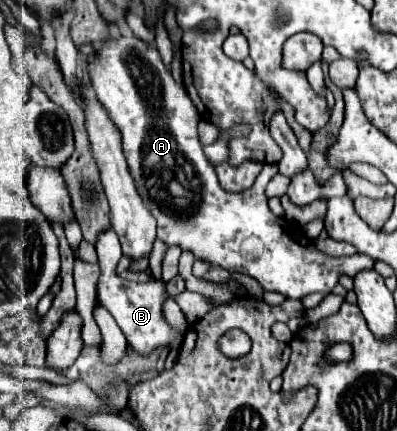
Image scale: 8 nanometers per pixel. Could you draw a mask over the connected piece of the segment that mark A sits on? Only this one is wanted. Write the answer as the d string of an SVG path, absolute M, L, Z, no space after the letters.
M128 33L128 35L122 35L122 37L118 37L118 39L106 41L102 47L98 47L98 51L96 51L96 55L94 55L92 63L90 63L90 75L92 75L92 89L94 89L94 93L96 93L98 101L100 101L100 105L108 111L108 117L112 119L112 123L114 123L114 125L118 127L118 131L120 131L124 157L126 157L128 169L130 169L130 173L132 173L132 177L134 177L134 181L136 181L136 189L138 189L138 193L140 193L144 205L150 209L150 213L152 213L152 215L156 217L156 221L158 221L158 239L164 241L168 247L178 245L182 251L190 251L190 253L194 255L194 259L204 261L204 263L210 263L210 265L218 265L218 267L226 269L228 273L250 275L252 279L256 279L256 281L262 285L264 291L276 291L276 293L282 293L284 297L290 297L290 299L302 299L302 297L306 297L306 295L310 295L310 293L324 293L324 295L328 295L328 293L332 293L334 285L338 283L338 279L340 279L342 275L356 277L360 271L366 271L366 269L372 269L372 267L374 267L374 259L368 257L368 255L362 255L362 253L356 253L356 255L350 255L350 257L326 257L324 253L318 253L318 249L314 249L314 241L308 239L308 237L304 237L304 235L300 235L300 227L298 227L298 225L290 223L290 221L284 219L284 217L276 217L276 215L270 211L270 207L268 207L268 197L266 197L266 185L268 185L268 181L278 173L278 165L264 165L264 169L262 169L262 173L258 175L258 179L254 181L254 185L248 187L248 189L244 189L244 191L240 191L240 193L228 193L228 191L224 191L224 189L220 187L220 181L218 181L218 177L216 177L216 171L214 171L212 163L206 159L206 155L204 155L204 151L202 151L202 145L200 145L200 141L198 141L196 125L198 125L198 121L200 121L200 115L198 115L198 111L194 109L194 103L190 101L190 97L188 97L184 85L182 85L182 83L176 83L174 77L164 69L164 63L162 63L162 59L160 59L160 55L158 55L156 45L148 45L148 43L140 41L138 37L134 37L134 35L130 35L130 33Z

